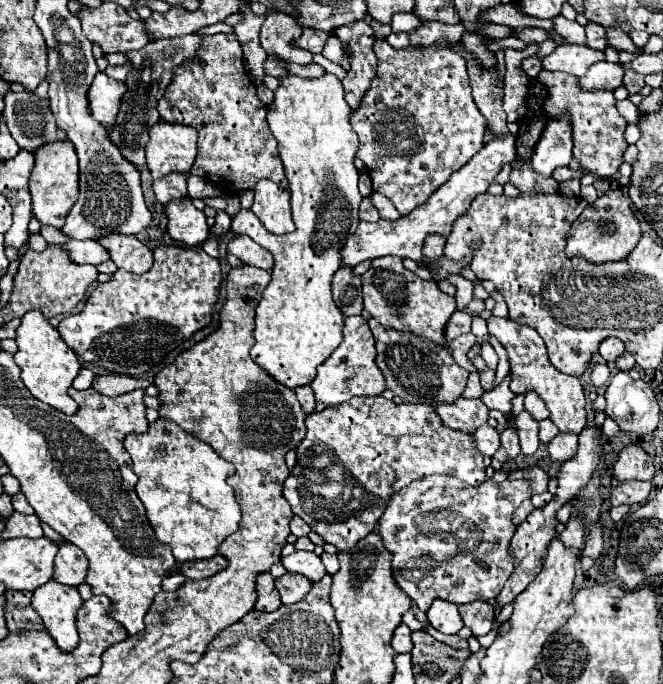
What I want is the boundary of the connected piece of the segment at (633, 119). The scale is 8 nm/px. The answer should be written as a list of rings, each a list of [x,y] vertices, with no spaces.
[[[629,98],[619,100],[619,102],[615,102],[615,104],[617,104],[617,112],[619,112],[629,124],[637,124],[641,112],[639,112],[639,108],[637,108]]]

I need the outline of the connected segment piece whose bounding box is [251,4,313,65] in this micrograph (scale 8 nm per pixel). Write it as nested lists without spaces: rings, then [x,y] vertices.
[[[253,4],[251,10],[255,14],[265,14],[265,22],[261,26],[261,46],[269,56],[279,56],[283,60],[291,60],[301,65],[313,62],[310,51],[296,49],[291,45],[291,42],[295,42],[301,36],[301,30],[297,28],[291,16],[267,12],[267,8],[263,8],[261,4]]]

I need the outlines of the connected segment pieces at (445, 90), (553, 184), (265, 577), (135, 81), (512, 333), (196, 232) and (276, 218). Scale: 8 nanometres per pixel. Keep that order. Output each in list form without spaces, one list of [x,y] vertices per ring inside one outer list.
[[[377,40],[375,42],[375,54],[377,54],[377,60],[379,60],[379,66],[377,66],[377,76],[371,80],[371,86],[369,90],[365,92],[361,104],[351,112],[349,120],[351,120],[351,126],[353,130],[357,132],[359,136],[359,150],[357,150],[357,158],[363,160],[363,164],[367,166],[369,170],[369,176],[371,176],[371,182],[373,182],[373,190],[387,196],[395,208],[399,210],[399,214],[409,214],[413,208],[417,208],[419,204],[425,204],[427,198],[431,196],[431,192],[435,192],[435,188],[439,188],[441,184],[447,182],[447,176],[451,176],[451,172],[457,172],[459,168],[463,168],[463,164],[467,164],[467,160],[479,152],[483,148],[483,134],[485,134],[485,128],[487,128],[487,122],[483,120],[483,116],[479,116],[479,108],[475,106],[473,102],[473,96],[471,96],[471,86],[469,86],[469,74],[467,74],[467,62],[465,58],[455,52],[453,48],[435,48],[435,46],[427,46],[427,48],[413,48],[413,46],[407,46],[407,48],[401,48],[401,50],[395,50],[393,46],[389,46],[385,40]]]
[[[515,160],[511,170],[511,184],[521,192],[521,194],[557,194],[559,192],[559,182],[553,178],[543,178],[543,176],[535,176],[533,168],[529,162],[519,162]]]
[[[261,572],[255,580],[257,584],[257,602],[255,602],[255,608],[261,610],[261,612],[273,612],[281,606],[281,600],[279,600],[279,594],[275,592],[275,586],[273,586],[273,576],[269,572]]]
[[[189,34],[183,38],[175,40],[157,40],[149,42],[145,48],[135,50],[135,52],[125,52],[133,60],[133,70],[131,76],[127,76],[127,94],[123,96],[121,110],[119,110],[119,120],[111,130],[111,140],[121,148],[123,156],[127,160],[135,162],[135,166],[141,170],[145,166],[145,144],[149,140],[149,128],[159,120],[157,112],[157,100],[163,98],[165,88],[171,84],[175,70],[189,58],[195,56],[195,50],[201,46],[201,36],[199,34]]]
[[[491,316],[487,320],[487,328],[489,328],[489,334],[495,336],[505,346],[505,350],[509,354],[511,372],[513,372],[511,392],[513,394],[527,394],[531,390],[537,392],[541,396],[541,400],[545,402],[545,406],[549,408],[551,422],[559,428],[559,432],[579,434],[583,430],[583,426],[587,424],[583,388],[581,388],[581,384],[579,384],[579,380],[575,376],[559,372],[549,362],[543,338],[533,328],[529,328],[529,326],[519,326],[513,320],[497,318],[497,316]]]
[[[191,198],[173,200],[165,206],[167,212],[167,232],[169,236],[185,246],[197,246],[207,240],[209,226],[205,214],[191,204]]]
[[[259,180],[255,186],[255,202],[251,210],[267,226],[269,232],[287,234],[295,230],[289,206],[289,192],[271,180]]]

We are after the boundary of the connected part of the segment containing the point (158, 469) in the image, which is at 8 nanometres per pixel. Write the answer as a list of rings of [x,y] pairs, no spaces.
[[[161,418],[155,420],[153,424],[149,424],[149,430],[145,434],[127,436],[125,450],[129,452],[129,456],[133,460],[135,474],[139,476],[137,496],[145,506],[147,520],[155,532],[155,538],[161,544],[167,544],[175,556],[177,568],[173,568],[169,574],[177,574],[181,564],[185,564],[185,562],[207,560],[207,558],[215,556],[219,552],[219,544],[223,542],[223,538],[227,538],[231,532],[235,532],[235,528],[239,526],[239,520],[241,520],[239,504],[235,500],[233,490],[227,484],[227,476],[231,476],[231,472],[235,472],[235,466],[231,462],[223,460],[221,456],[217,456],[217,452],[209,444],[187,434],[177,424],[161,420]]]

